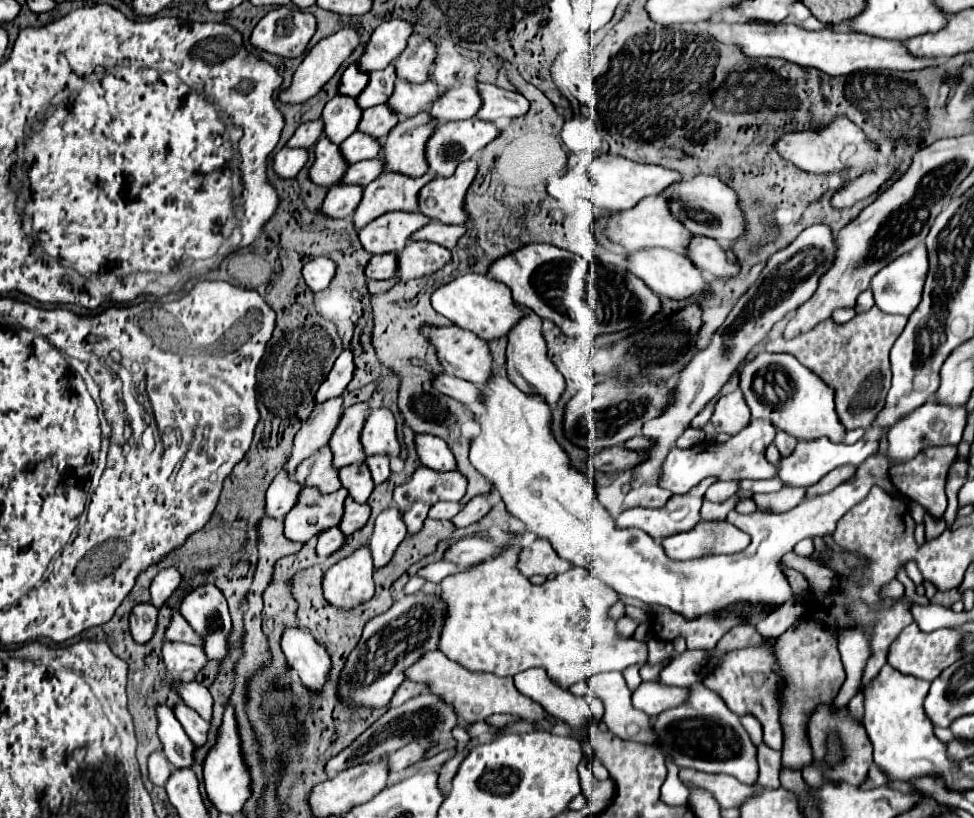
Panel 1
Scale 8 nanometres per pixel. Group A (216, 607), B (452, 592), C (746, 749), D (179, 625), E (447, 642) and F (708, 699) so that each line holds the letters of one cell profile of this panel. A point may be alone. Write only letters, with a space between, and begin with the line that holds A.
A
B E
C F
D

